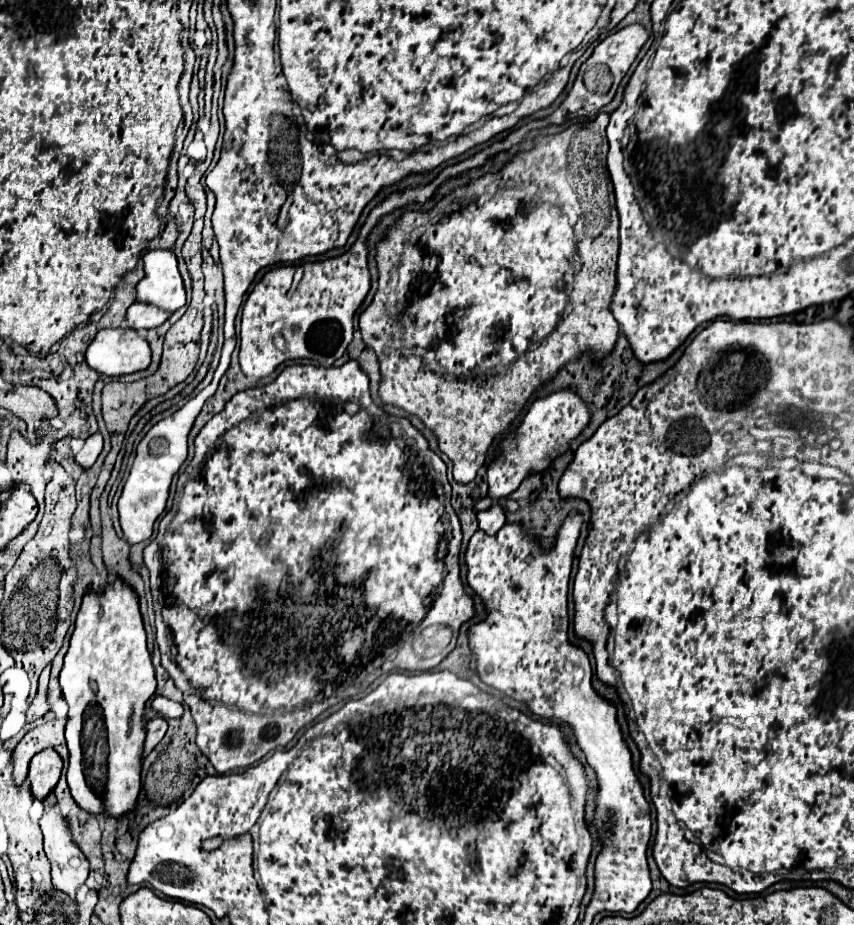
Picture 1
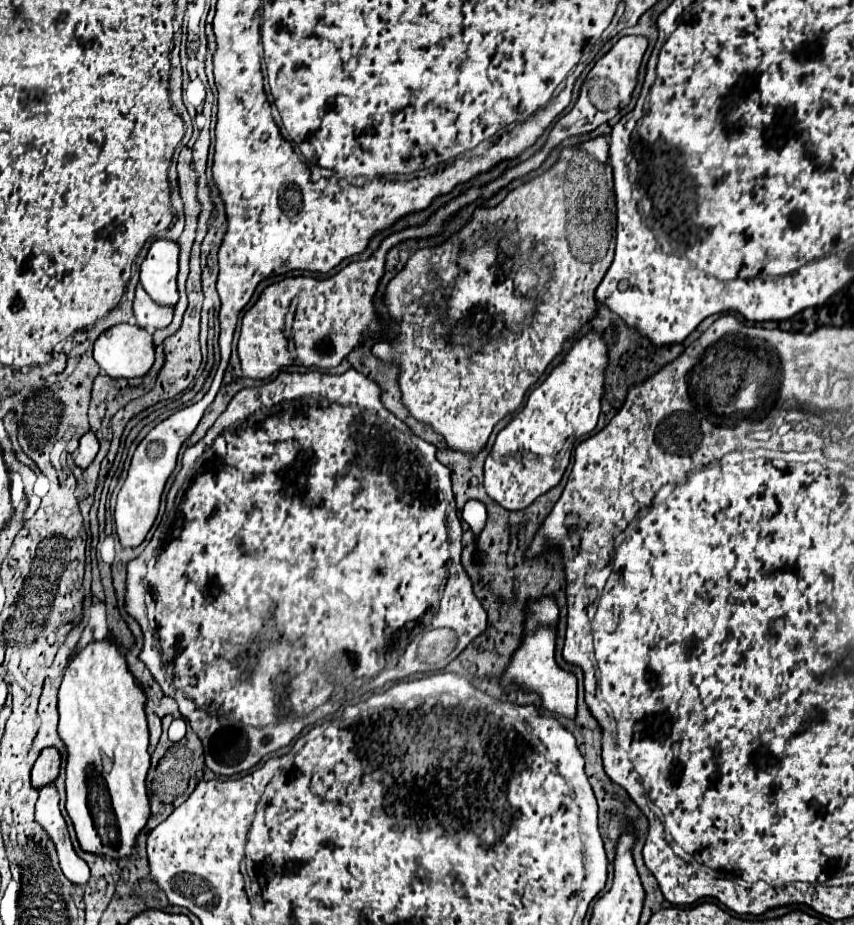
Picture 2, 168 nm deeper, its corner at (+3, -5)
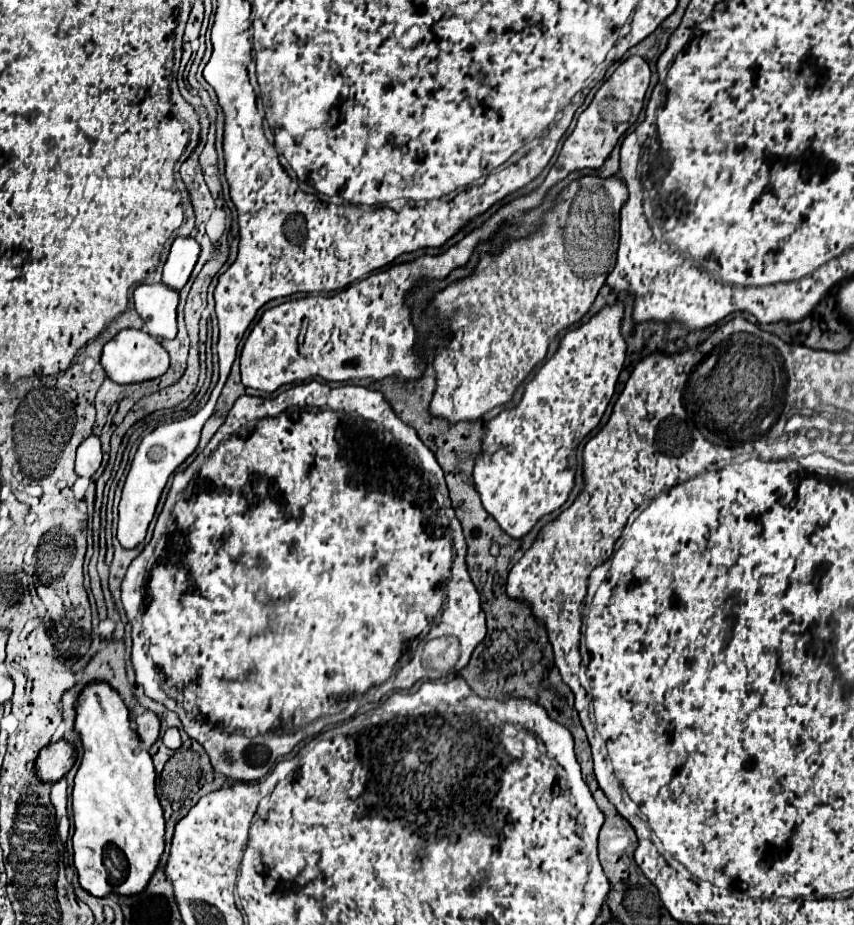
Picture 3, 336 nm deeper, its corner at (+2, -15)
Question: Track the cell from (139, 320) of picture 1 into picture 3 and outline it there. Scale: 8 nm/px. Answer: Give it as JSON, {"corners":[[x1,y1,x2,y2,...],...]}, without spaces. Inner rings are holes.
{"corners":[[164,283,140,285,134,291,136,311,144,319,144,329,154,337,176,337,178,291]]}

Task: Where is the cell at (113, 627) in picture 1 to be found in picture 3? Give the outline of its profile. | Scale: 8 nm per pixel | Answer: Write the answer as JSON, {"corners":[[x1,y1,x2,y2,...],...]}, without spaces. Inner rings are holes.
{"corners":[[92,683,80,693,74,727,80,733,84,745,84,759,74,777,74,791,72,791,72,809,74,809,74,827,76,827,72,845,74,845,74,867,78,871,78,883,94,897,106,897,110,893,124,897,140,895,146,889,150,877,154,875,160,863,160,855,164,853,164,813,156,797,156,773,152,757,148,755,148,751,140,747,140,739,128,719,128,709,122,697,106,683],[112,851,122,853,122,857,126,859,124,879,118,885,110,883,110,873,106,867]]}

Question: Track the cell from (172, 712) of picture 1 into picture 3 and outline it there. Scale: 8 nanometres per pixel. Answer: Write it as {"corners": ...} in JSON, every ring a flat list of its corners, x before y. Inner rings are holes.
{"corners":[[176,727,172,729,166,729,164,735,162,735,162,743,168,747,168,749,178,749,180,747,180,733]]}

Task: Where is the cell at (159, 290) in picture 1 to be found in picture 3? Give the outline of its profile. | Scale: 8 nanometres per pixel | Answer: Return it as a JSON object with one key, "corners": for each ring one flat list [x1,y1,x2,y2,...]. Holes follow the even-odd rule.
{"corners":[[176,237,168,261,164,263,162,283,174,289,182,289,198,261,198,255,200,255,200,243,194,237]]}

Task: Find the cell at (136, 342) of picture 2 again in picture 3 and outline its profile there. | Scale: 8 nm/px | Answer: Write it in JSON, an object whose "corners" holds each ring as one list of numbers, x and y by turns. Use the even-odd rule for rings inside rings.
{"corners":[[122,329,114,339,110,339,104,345,104,353,102,353,100,363,112,381,116,381,116,383,140,383,140,381,148,381,148,379,164,375,168,371,170,357,166,355,166,349,146,331]]}

